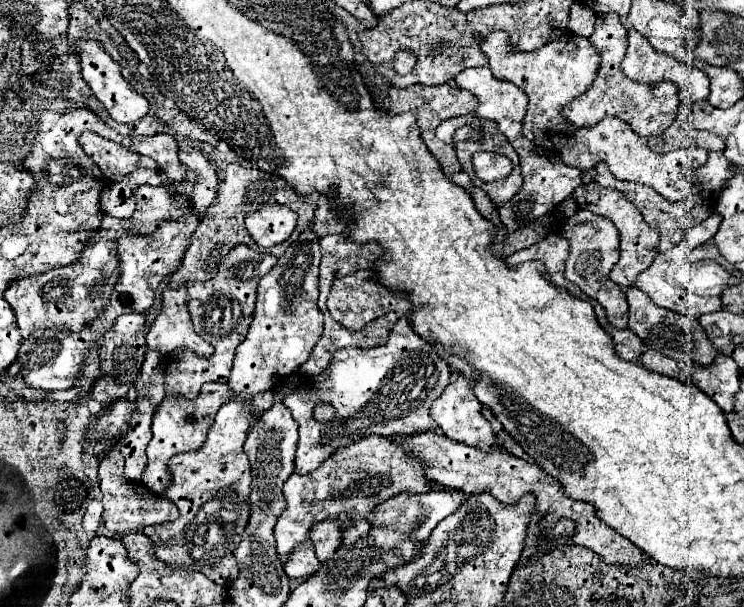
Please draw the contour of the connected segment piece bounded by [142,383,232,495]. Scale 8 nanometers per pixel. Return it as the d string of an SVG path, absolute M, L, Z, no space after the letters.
M206 383L202 385L202 391L196 399L186 401L174 401L172 399L164 399L164 403L160 405L158 413L154 415L152 421L152 441L146 449L148 453L148 467L142 475L142 485L146 485L150 491L154 493L162 493L166 491L166 487L170 487L170 471L168 471L168 459L172 455L180 455L186 451L196 451L198 447L204 445L206 441L206 433L210 429L210 425L214 423L214 415L220 409L222 403L226 403L230 399L230 387L226 383Z

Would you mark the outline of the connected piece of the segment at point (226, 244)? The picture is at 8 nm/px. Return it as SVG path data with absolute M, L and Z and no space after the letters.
M230 163L226 167L224 173L224 181L218 185L218 197L216 201L208 207L208 211L204 213L204 217L200 219L190 247L186 249L186 255L180 263L180 269L172 275L170 285L178 287L182 283L190 283L190 281L206 281L212 279L214 273L218 273L218 265L224 261L226 253L238 245L238 243L246 243L250 247L254 247L256 251L262 251L256 241L252 239L252 235L246 231L244 227L244 217L250 211L256 211L258 207L262 207L262 203L280 203L290 207L292 211L298 213L298 225L296 231L292 233L292 241L298 239L298 235L304 231L304 227L310 223L310 219L314 217L314 209L316 209L316 201L320 197L318 191L310 193L310 195L298 195L282 177L274 175L274 173L266 173L260 169L250 169L250 167L242 167L240 163Z

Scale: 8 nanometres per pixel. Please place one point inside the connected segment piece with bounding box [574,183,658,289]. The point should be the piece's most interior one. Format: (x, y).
(638, 242)

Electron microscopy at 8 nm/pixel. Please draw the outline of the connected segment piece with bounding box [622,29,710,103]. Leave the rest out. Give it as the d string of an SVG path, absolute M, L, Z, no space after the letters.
M634 29L628 31L628 51L626 51L626 57L622 59L622 73L626 77L630 77L632 81L638 81L638 83L672 81L678 87L678 95L680 95L682 103L696 103L696 101L708 99L708 93L710 93L710 87L708 87L710 81L708 81L708 77L706 77L704 71L696 69L694 65L676 61L676 59L672 59L668 55L662 55L662 53L654 51L650 47L650 43L646 41L646 37L642 37L640 33L636 33Z

